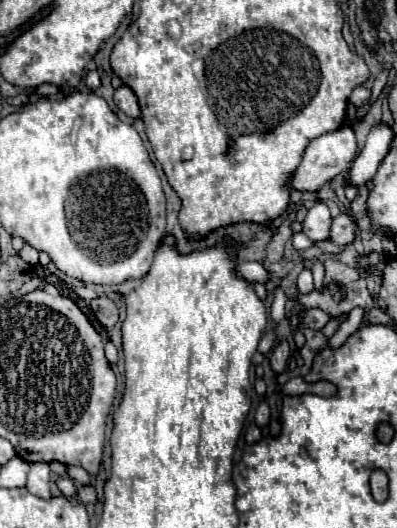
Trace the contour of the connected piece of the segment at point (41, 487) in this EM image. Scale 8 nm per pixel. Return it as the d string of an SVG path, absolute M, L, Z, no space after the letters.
M32 463L30 471L28 471L28 481L26 481L26 489L38 497L48 497L50 489L50 469L48 463Z

